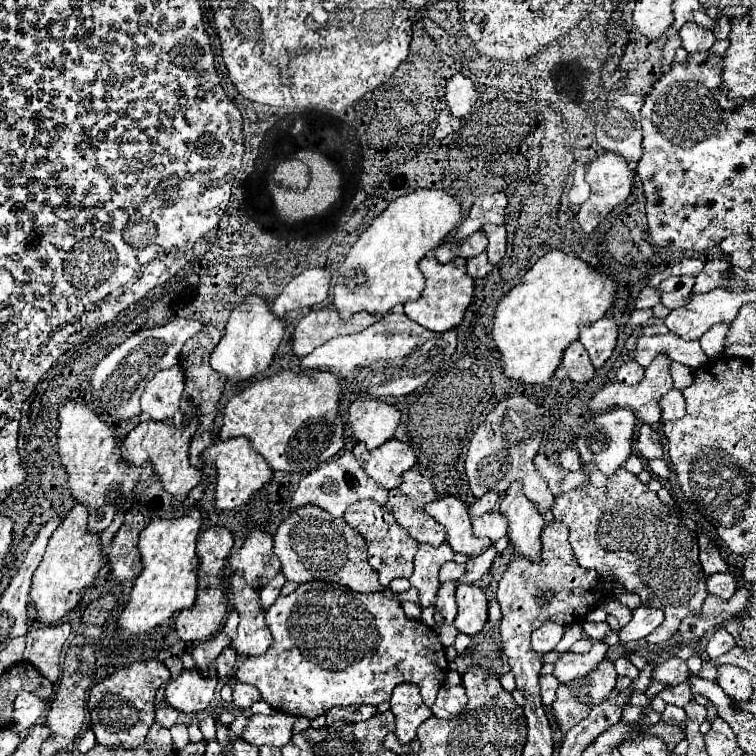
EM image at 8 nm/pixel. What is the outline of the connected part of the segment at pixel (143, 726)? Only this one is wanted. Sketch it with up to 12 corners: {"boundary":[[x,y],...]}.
{"boundary":[[139,661],[97,683],[87,701],[99,745],[135,749],[169,681]]}

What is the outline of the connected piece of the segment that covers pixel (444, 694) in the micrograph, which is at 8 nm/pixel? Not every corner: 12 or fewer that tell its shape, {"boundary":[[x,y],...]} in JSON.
{"boundary":[[443,685],[431,707],[435,717],[457,717],[467,705],[463,685]]}

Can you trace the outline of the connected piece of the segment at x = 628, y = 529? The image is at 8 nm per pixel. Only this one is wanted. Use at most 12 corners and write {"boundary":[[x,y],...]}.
{"boundary":[[593,465],[557,497],[583,569],[665,621],[701,617],[695,523],[637,475]]}

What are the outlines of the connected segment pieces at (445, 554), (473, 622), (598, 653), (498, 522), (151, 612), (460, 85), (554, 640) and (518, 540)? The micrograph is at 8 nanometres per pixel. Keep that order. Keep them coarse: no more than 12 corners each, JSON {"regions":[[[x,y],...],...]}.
{"regions":[[[449,543],[419,545],[409,577],[421,607],[435,603],[439,569],[453,559]],[[457,585],[455,627],[475,635],[487,621],[477,585]],[[593,643],[585,655],[571,651],[555,661],[553,677],[569,683],[595,669],[605,657],[607,645]],[[497,511],[473,521],[477,537],[505,537],[505,519]],[[201,515],[153,519],[115,641],[195,603]],[[457,73],[449,79],[445,99],[455,118],[471,113],[477,91]],[[547,621],[531,633],[531,647],[549,653],[563,637],[559,623]],[[513,483],[499,513],[513,555],[539,559],[545,521]]]}

